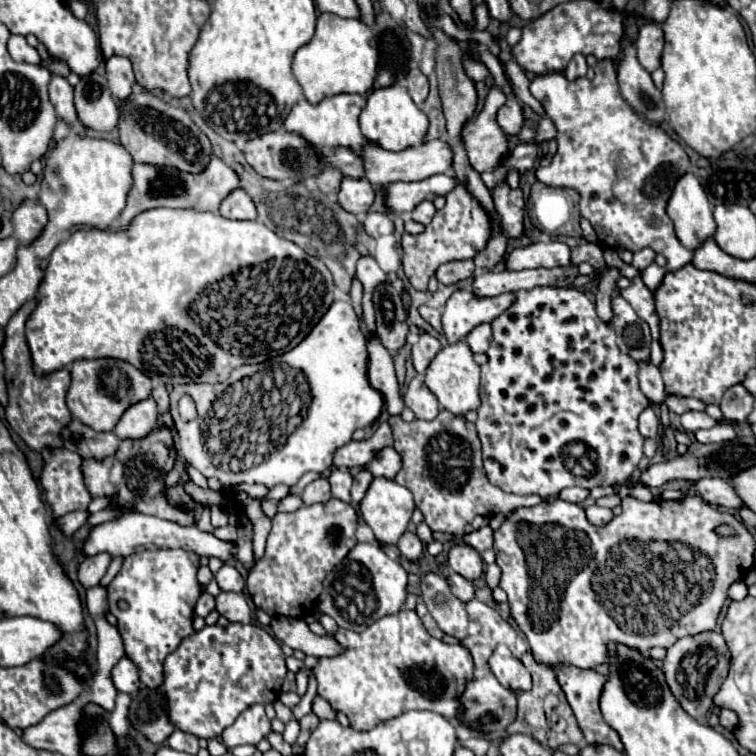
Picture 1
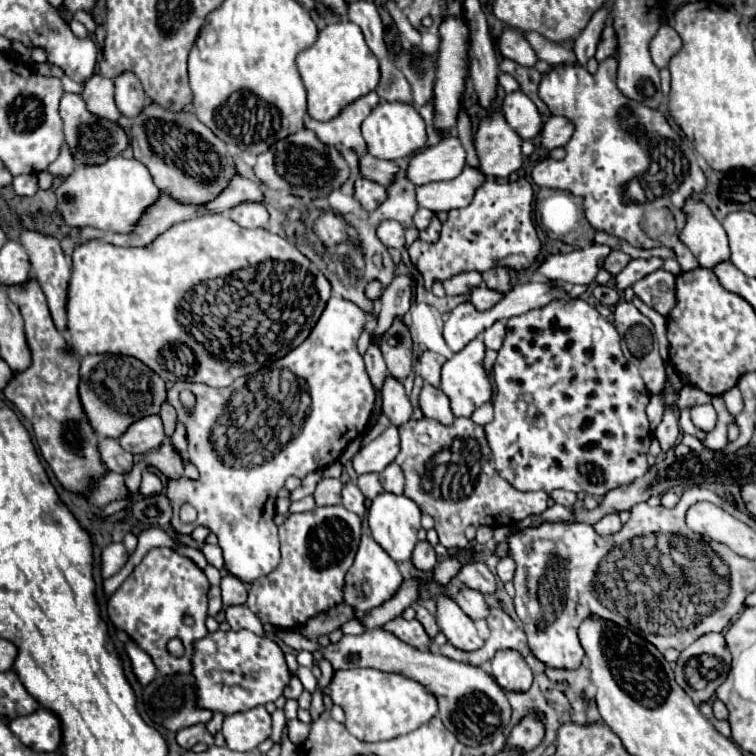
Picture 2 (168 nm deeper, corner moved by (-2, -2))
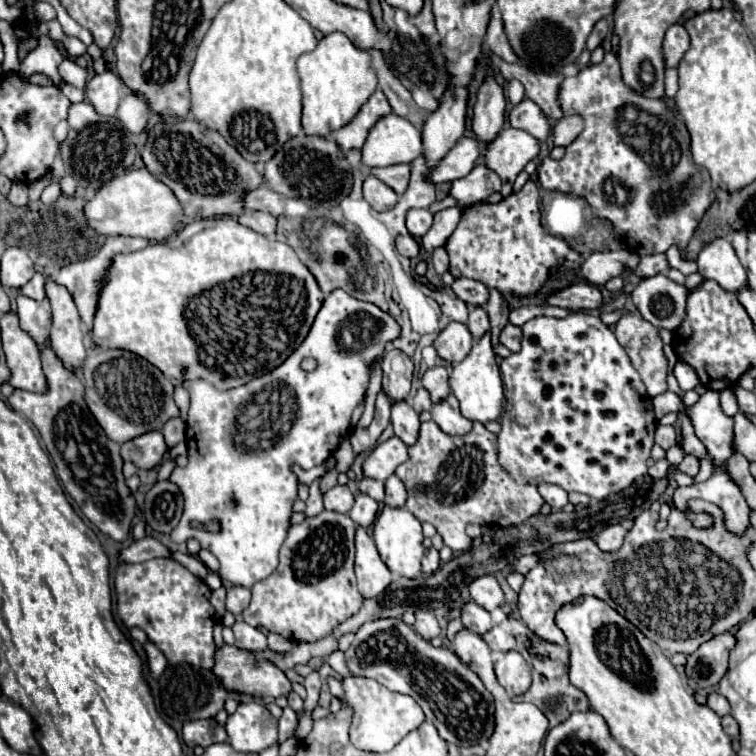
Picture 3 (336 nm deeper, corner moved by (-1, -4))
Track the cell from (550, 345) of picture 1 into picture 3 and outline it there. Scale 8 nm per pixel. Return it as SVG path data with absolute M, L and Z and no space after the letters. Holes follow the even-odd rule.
M571 311L565 319L555 319L555 317L535 317L527 321L523 327L523 341L521 341L521 351L511 353L507 359L501 361L501 379L505 387L505 415L501 417L501 431L497 433L497 455L501 467L521 485L539 485L539 483L553 483L563 487L565 491L577 491L585 493L593 499L605 499L607 495L619 493L627 489L637 477L647 473L647 459L651 457L651 447L653 447L653 433L655 433L655 415L651 409L649 395L645 391L645 385L637 373L637 369L631 365L625 349L619 345L615 333L597 317L587 311Z

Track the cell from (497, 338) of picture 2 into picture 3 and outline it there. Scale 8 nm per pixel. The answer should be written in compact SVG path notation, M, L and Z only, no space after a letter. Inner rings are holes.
M507 323L501 329L501 333L499 333L499 343L505 345L509 351L517 353L521 349L521 329L515 327L515 325L511 325L511 323Z

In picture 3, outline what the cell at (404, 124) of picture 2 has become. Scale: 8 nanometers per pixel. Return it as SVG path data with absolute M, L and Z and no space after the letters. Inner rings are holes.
M389 113L371 127L361 151L367 167L411 163L423 153L421 133L407 119Z

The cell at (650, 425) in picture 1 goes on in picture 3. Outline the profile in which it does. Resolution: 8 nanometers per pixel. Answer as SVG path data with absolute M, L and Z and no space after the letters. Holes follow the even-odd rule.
M665 391L665 393L661 393L659 397L653 399L653 411L655 411L655 419L657 421L665 413L669 413L669 411L675 411L677 413L679 409L683 409L683 401L675 393L671 393L671 391Z

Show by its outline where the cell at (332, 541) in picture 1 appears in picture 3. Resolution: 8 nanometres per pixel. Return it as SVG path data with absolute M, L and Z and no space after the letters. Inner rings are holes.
M321 511L315 517L307 517L299 525L291 525L287 539L279 553L279 567L263 581L255 583L251 593L251 603L243 611L243 621L253 627L265 627L267 631L279 633L291 641L317 641L331 633L331 629L351 617L363 603L363 597L357 589L357 579L353 573L355 559L355 529L357 525L349 515L335 511Z

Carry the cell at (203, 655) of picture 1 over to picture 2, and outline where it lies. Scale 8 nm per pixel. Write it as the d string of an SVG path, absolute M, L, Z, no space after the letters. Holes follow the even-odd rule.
M216 631L196 641L192 659L196 675L198 707L232 715L268 701L276 701L290 683L290 671L282 649L268 637L258 637L250 631Z

